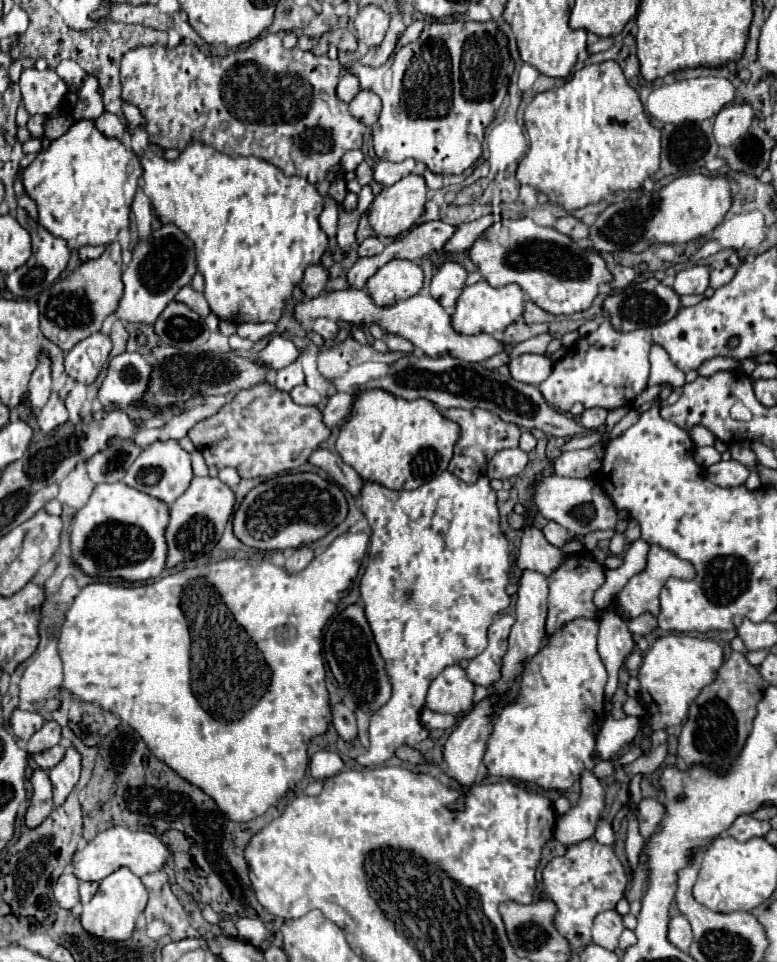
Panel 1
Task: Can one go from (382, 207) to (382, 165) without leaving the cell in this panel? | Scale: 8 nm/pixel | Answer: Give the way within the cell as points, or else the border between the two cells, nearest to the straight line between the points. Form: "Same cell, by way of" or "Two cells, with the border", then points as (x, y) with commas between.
Two cells, with the border (382, 187), (393, 186), (393, 184), (395, 184), (395, 182), (399, 182), (401, 178), (404, 178), (405, 176), (408, 176), (409, 174), (413, 173)

